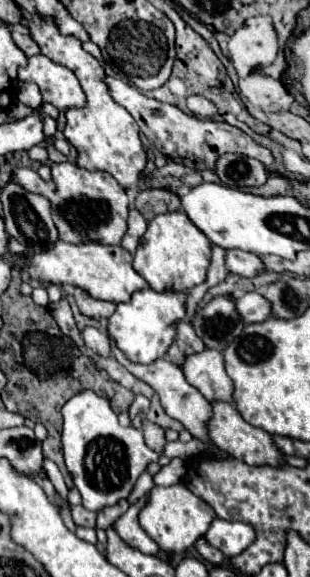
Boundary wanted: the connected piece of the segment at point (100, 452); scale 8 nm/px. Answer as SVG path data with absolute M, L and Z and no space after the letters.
M81 391L63 405L63 457L75 487L83 497L83 507L101 511L127 497L147 463L159 461L161 454L147 447L143 433L135 427L121 427L109 401L93 391Z

